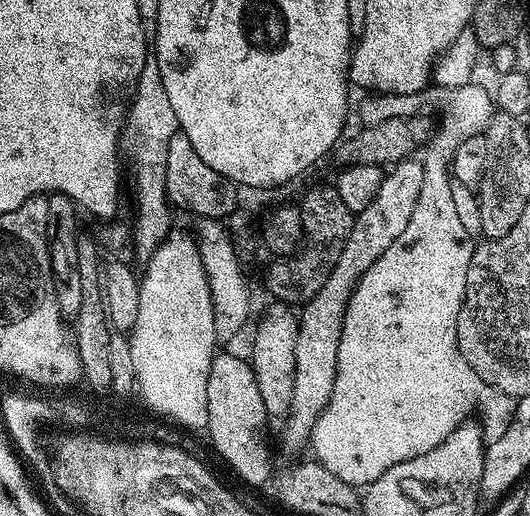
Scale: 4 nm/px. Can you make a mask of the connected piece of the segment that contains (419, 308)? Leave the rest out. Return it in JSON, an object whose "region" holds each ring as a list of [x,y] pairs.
{"region":[[[470,81],[462,87],[437,87],[434,90],[433,103],[441,110],[442,119],[439,119],[439,126],[435,134],[429,140],[423,151],[423,162],[425,172],[423,173],[423,189],[419,193],[419,201],[415,205],[415,213],[411,213],[411,221],[407,221],[407,229],[399,233],[399,241],[395,241],[390,247],[380,255],[380,257],[359,276],[349,304],[343,317],[343,329],[341,330],[341,340],[339,341],[339,357],[337,358],[337,380],[335,389],[331,393],[331,401],[321,410],[321,415],[315,421],[313,426],[313,438],[311,448],[313,447],[312,458],[318,463],[322,463],[339,481],[347,481],[347,485],[358,489],[364,489],[373,483],[391,465],[399,465],[399,461],[411,461],[431,449],[435,449],[445,441],[445,438],[453,432],[461,423],[466,422],[474,414],[475,409],[469,403],[461,403],[461,387],[447,387],[447,377],[433,377],[433,341],[431,341],[431,275],[435,275],[435,243],[441,243],[441,233],[451,233],[451,227],[457,227],[459,220],[463,218],[463,212],[457,208],[457,199],[453,196],[454,180],[451,178],[451,164],[453,161],[454,149],[467,137],[480,135],[485,128],[489,126],[490,119],[495,114],[494,96],[489,91],[485,92],[477,84],[477,81]]]}

